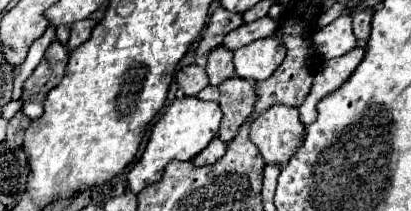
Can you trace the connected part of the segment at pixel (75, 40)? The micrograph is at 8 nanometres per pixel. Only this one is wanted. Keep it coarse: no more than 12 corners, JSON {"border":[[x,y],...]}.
{"border":[[82,20],[72,26],[68,48],[84,44],[94,28],[94,20]]}

